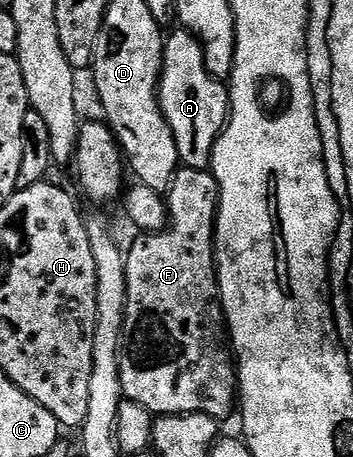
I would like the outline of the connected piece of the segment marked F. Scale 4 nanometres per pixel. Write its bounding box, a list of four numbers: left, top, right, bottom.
[120,168,238,419]

